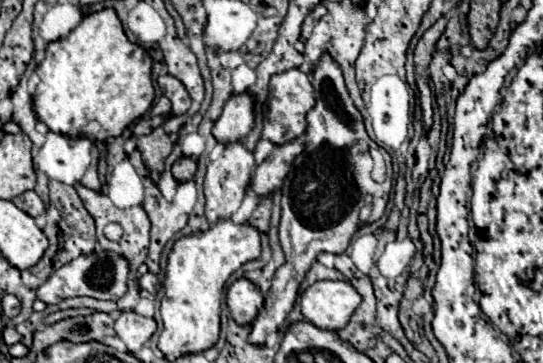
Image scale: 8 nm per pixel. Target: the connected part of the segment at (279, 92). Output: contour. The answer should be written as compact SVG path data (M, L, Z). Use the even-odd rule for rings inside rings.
M294 68L294 70L286 70L286 72L272 76L270 94L268 94L268 102L266 102L266 114L264 114L262 138L270 140L276 146L300 140L308 128L306 114L314 108L314 102L316 102L314 100L314 88L312 88L312 84L304 72Z

